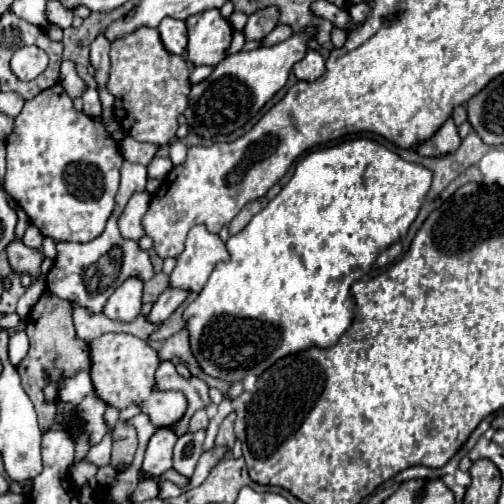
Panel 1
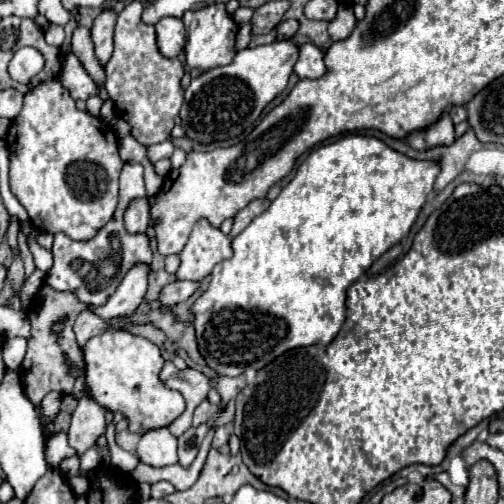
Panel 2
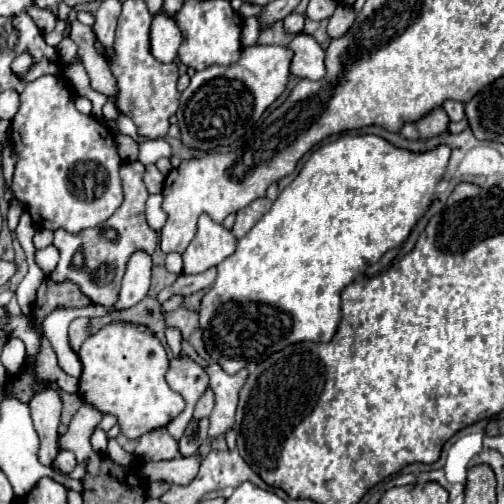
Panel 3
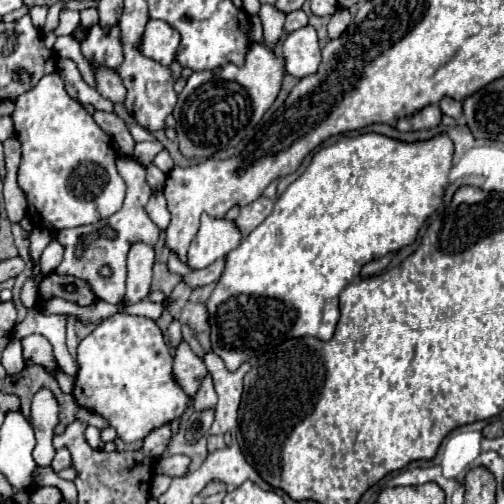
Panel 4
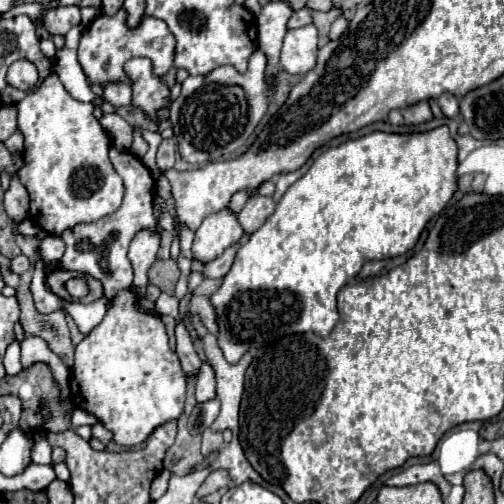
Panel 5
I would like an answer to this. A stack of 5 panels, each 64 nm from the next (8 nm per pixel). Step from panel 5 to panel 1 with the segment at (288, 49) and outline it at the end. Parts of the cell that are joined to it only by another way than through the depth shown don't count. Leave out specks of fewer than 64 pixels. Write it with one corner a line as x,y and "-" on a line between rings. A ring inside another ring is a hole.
308,50
304,60
294,64
292,72
302,82
314,82
316,78
320,78
324,74
324,58
322,58
322,54
316,52
316,50

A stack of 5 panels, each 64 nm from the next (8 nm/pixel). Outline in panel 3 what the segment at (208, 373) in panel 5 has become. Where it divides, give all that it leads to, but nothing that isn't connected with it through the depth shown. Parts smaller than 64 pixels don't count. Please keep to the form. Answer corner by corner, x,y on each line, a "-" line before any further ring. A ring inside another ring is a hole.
208,388
208,392
204,392
204,396
198,400
196,404
196,410
194,410
194,420
200,420
200,418
208,418
210,412
214,408
214,396
212,396
212,390

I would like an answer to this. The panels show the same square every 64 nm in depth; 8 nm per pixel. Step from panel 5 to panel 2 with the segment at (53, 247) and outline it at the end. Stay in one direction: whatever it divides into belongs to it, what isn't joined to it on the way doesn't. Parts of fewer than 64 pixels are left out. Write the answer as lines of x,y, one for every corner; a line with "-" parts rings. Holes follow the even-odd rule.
32,228
32,232
28,234
28,248
30,248
32,256
34,256
36,268
42,270
42,272
48,272
52,268
52,252
46,250
46,248
42,248
42,246
38,246
36,238
38,238
38,230

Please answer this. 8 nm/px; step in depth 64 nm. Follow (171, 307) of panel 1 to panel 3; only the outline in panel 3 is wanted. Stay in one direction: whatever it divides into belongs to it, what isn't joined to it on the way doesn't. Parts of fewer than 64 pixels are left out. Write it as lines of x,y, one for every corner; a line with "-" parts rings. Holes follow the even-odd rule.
210,268
210,270
196,274
196,276
178,276
174,284
166,286
158,294
158,302
166,302
172,296
190,296
202,288
208,288
214,278
216,278
216,268

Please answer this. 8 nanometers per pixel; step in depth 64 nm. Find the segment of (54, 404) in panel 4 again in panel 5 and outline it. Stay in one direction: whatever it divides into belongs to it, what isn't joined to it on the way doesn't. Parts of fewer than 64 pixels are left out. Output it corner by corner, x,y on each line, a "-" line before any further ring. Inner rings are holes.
40,428
40,430
42,430
42,436
40,436
40,440
34,444
34,448
32,448
32,462
34,462
34,464
52,464
52,458
50,458
52,446
50,446
48,440
46,440
48,432
46,432
44,428

